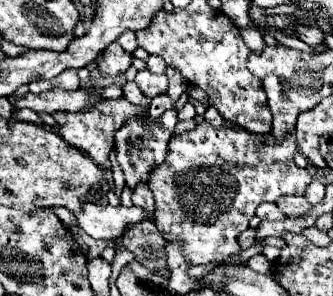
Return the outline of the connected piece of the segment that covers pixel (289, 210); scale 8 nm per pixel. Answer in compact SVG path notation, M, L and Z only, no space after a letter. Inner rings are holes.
M284 196L276 204L286 216L302 216L310 210L310 204L306 202L304 196Z

